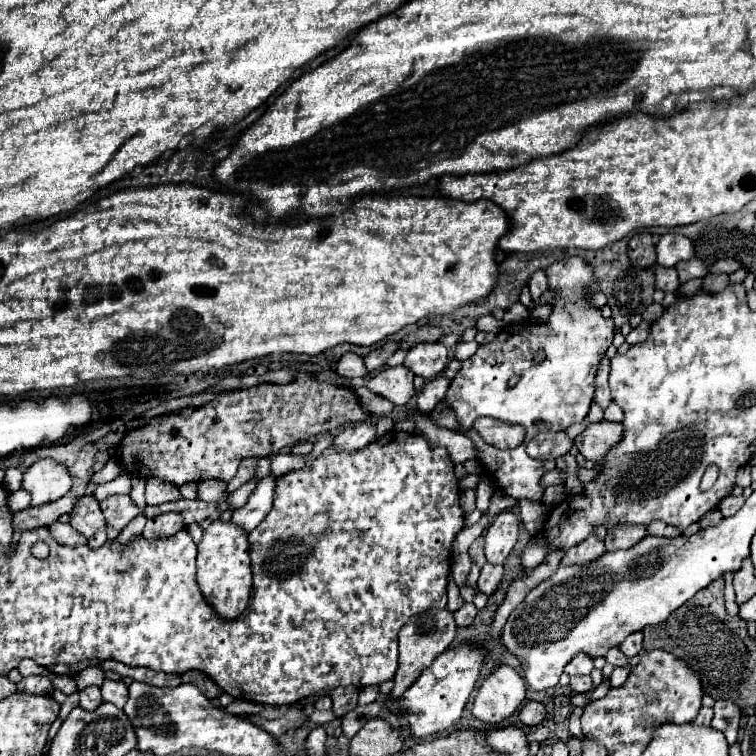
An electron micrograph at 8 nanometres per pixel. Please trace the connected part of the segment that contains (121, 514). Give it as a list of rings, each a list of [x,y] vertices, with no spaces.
[[[112,495],[100,503],[100,509],[106,517],[106,523],[116,531],[124,529],[140,513],[128,495]]]

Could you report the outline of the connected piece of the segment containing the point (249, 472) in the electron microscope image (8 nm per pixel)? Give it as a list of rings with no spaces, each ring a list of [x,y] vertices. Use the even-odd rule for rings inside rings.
[[[244,459],[242,463],[240,463],[240,467],[238,467],[238,475],[226,485],[228,487],[228,493],[232,493],[232,491],[236,491],[238,487],[242,487],[250,477],[254,477],[254,473],[256,473],[256,459]]]

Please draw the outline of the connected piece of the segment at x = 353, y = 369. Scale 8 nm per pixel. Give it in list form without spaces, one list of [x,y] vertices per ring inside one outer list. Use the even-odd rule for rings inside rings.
[[[344,353],[338,361],[336,373],[342,375],[342,377],[364,377],[366,375],[364,359],[356,353]]]

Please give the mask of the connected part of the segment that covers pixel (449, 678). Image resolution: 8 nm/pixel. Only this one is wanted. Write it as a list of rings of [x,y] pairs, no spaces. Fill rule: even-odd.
[[[460,645],[456,649],[448,649],[440,653],[434,663],[422,671],[422,675],[404,691],[400,699],[396,699],[398,709],[404,713],[410,725],[410,733],[414,739],[424,739],[434,733],[440,733],[444,729],[452,729],[466,703],[468,697],[474,689],[474,683],[480,675],[480,665],[484,659],[484,651],[470,647],[470,645]]]

